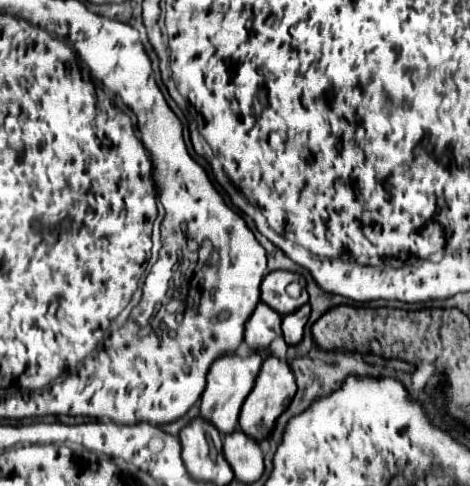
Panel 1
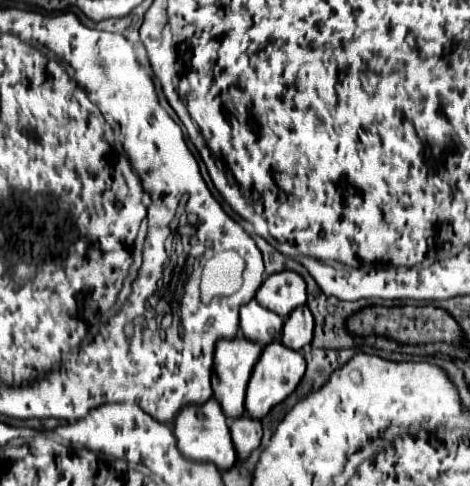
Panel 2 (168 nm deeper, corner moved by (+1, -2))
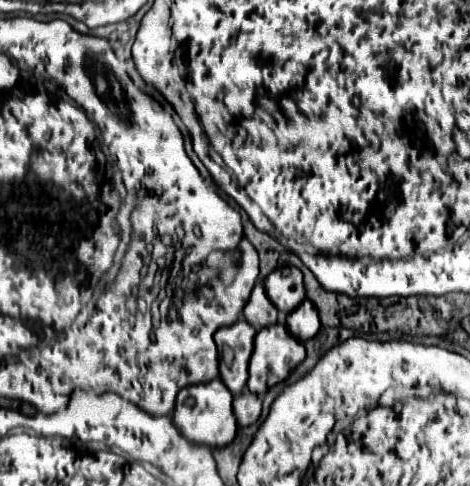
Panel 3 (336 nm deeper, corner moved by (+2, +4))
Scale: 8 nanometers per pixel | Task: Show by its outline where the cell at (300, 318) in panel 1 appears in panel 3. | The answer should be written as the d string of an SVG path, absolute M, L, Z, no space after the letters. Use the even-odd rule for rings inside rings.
M304 300L296 310L292 310L286 316L286 328L296 340L304 342L316 336L320 330L320 320L318 320L318 310L310 300Z

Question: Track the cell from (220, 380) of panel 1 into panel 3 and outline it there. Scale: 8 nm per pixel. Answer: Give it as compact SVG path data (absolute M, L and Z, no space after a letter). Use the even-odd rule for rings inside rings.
M246 320L224 326L214 334L220 354L220 378L234 396L244 390L248 380L248 360L254 348L254 336L256 330Z

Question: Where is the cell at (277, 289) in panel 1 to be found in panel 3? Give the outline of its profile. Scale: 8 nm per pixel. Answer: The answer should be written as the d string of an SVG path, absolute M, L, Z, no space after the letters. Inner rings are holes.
M282 266L270 272L264 278L264 290L268 292L272 304L276 304L276 308L284 314L292 312L296 304L302 304L306 298L302 272L294 266Z

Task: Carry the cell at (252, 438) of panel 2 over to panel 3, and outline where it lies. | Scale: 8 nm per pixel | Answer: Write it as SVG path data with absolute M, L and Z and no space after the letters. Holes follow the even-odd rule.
M244 390L240 396L234 398L234 416L240 426L250 426L260 418L262 400L260 396Z

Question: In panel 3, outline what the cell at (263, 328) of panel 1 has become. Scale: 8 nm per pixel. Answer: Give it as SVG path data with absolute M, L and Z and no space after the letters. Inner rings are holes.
M262 280L256 282L254 290L252 290L252 296L250 300L246 302L244 306L244 318L248 324L252 324L256 330L260 328L266 328L266 326L272 326L278 322L278 310L276 306L268 300L266 292L264 292L264 286L262 286Z

